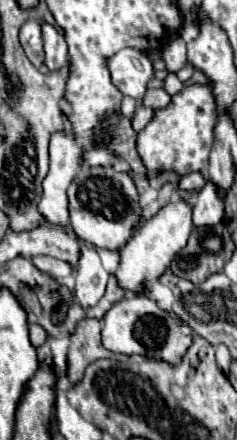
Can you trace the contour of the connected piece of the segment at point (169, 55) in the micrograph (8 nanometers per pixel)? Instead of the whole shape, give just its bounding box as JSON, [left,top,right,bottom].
[163,36,187,72]

